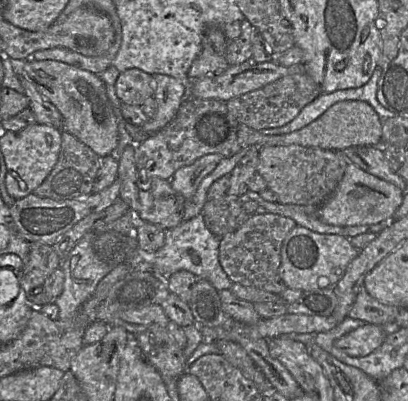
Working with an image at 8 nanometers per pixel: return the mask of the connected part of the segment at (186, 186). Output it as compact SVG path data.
M208 154L179 168L169 179L171 187L184 200L191 198L201 181L217 167L222 158L219 154Z

